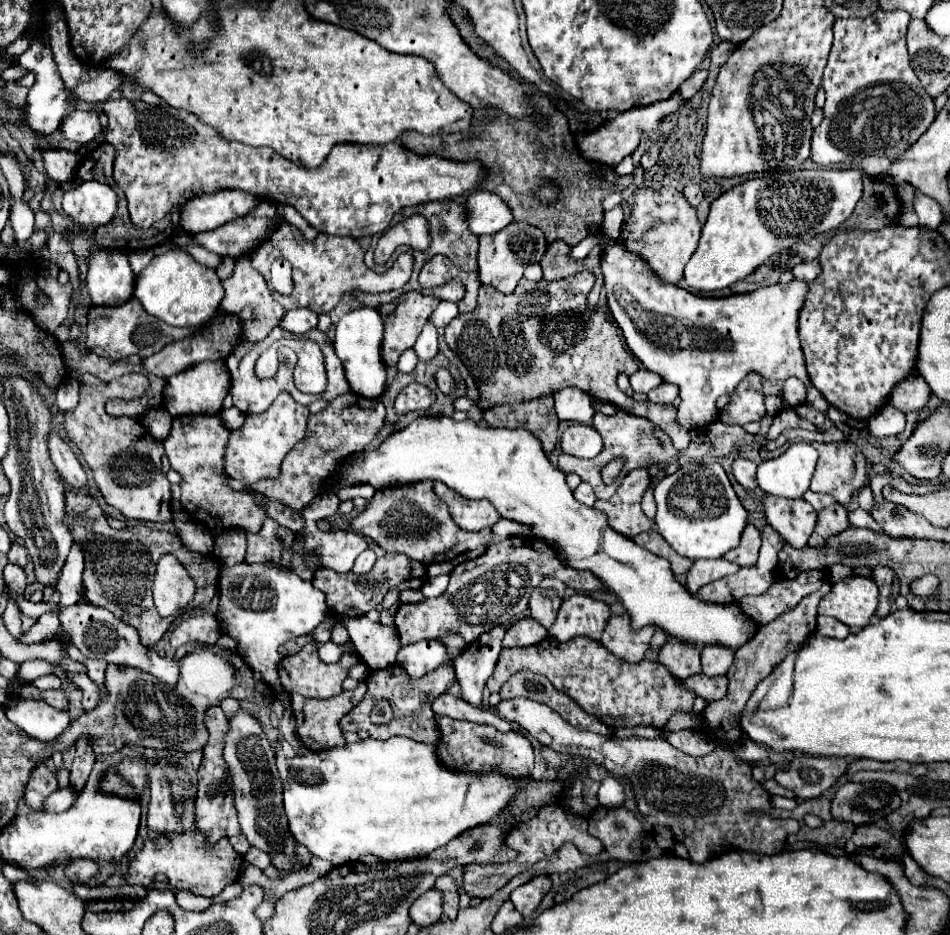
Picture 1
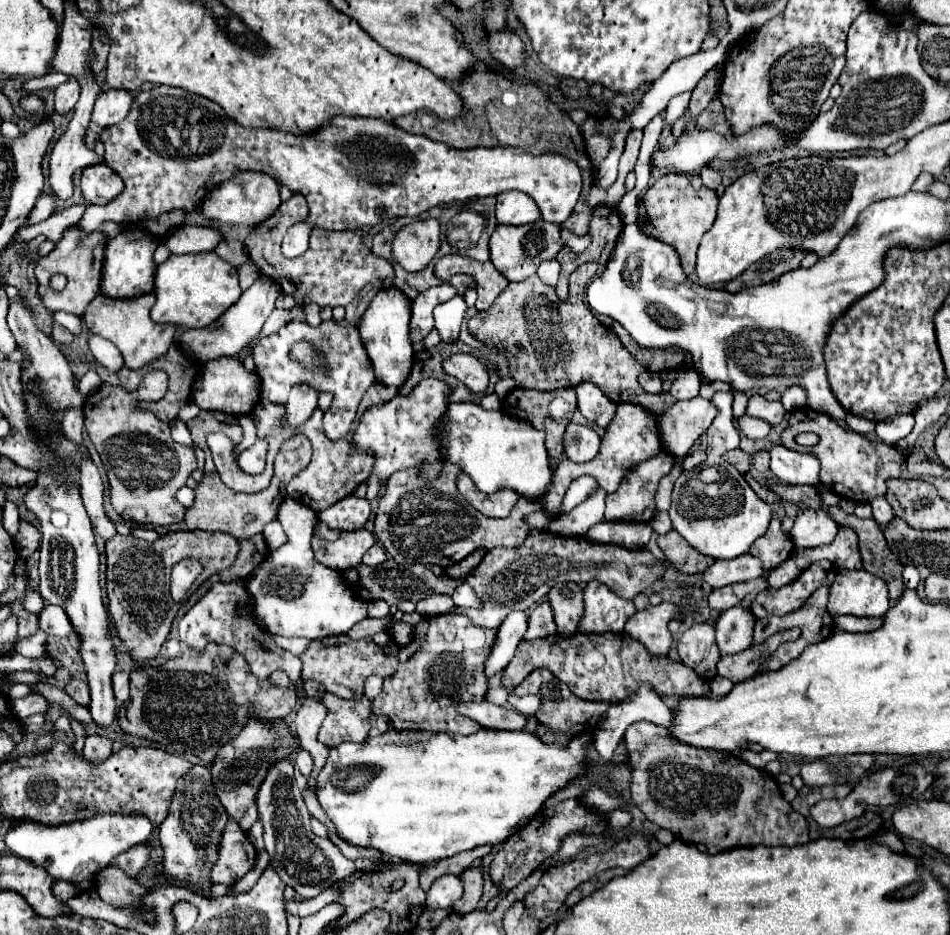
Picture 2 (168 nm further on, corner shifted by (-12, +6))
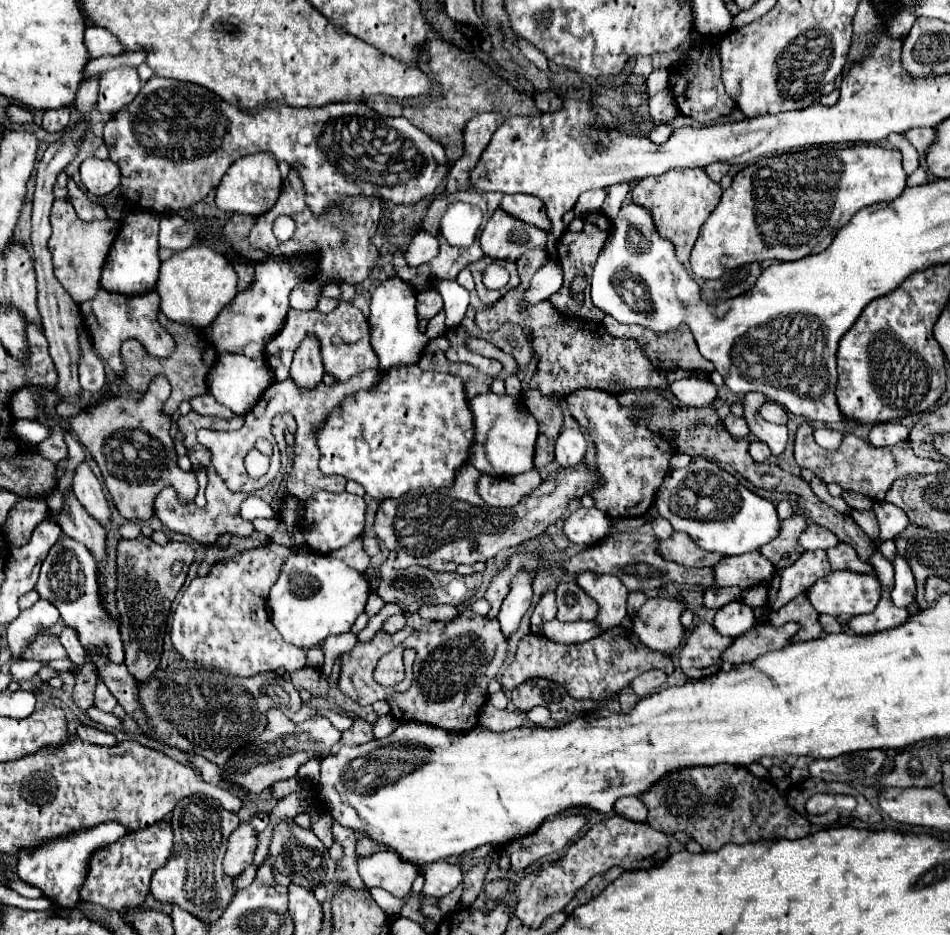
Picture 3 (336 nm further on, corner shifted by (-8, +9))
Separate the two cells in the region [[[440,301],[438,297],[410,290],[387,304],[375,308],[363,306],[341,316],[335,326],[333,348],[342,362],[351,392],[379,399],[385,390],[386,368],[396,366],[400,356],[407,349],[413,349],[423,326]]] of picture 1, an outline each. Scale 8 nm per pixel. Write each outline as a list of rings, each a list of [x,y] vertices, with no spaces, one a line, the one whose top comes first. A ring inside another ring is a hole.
[[[410,290],[392,302],[377,306],[384,328],[381,345],[382,361],[388,368],[396,366],[398,359],[407,349],[413,349],[423,326],[427,324],[428,318],[436,310],[440,301],[438,297],[424,295],[417,290]]]
[[[363,306],[344,314],[335,329],[333,348],[336,356],[342,362],[351,392],[358,396],[379,399],[385,390],[387,366],[382,361],[381,345],[384,328],[377,307]]]

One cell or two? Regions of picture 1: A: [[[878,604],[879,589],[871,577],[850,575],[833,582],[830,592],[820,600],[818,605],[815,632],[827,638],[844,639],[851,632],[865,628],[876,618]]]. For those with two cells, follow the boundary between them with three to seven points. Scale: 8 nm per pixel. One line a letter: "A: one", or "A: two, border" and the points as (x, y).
A: two, border (817, 615), (822, 614), (835, 617), (852, 631)

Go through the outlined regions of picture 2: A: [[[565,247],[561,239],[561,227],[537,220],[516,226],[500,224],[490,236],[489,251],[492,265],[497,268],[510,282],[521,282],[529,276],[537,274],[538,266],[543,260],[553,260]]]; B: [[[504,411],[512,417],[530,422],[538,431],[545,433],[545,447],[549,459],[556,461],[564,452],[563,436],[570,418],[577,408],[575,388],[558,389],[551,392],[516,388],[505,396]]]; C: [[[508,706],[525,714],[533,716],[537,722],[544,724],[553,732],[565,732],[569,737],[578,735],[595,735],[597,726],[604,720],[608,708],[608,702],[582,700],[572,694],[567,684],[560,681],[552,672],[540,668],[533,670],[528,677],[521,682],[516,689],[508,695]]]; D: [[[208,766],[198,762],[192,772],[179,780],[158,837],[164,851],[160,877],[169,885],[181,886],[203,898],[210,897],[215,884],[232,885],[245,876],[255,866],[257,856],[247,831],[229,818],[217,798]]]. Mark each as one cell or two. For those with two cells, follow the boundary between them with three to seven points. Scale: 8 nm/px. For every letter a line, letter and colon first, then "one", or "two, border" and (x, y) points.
A: one
B: one
C: two, border (512, 692), (518, 696), (532, 694), (539, 699), (539, 707), (533, 713), (533, 716)
D: two, border (230, 819), (225, 824), (220, 835), (216, 860), (208, 874), (209, 879), (214, 884)

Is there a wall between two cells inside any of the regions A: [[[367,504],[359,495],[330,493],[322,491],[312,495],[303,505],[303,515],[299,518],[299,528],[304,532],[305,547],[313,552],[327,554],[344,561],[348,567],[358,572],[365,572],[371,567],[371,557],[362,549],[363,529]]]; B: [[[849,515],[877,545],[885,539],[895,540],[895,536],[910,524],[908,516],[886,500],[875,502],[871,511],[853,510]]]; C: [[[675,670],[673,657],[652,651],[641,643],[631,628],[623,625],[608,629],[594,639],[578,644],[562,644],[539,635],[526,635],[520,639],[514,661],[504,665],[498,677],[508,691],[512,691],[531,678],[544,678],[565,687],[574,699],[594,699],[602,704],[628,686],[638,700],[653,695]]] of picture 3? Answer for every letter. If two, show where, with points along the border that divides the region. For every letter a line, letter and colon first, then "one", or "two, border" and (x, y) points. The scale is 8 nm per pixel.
A: two, border (359, 536), (353, 537), (345, 544), (333, 548), (326, 553)
B: two, border (871, 509), (879, 528), (880, 537), (875, 540)
C: two, border (667, 675), (658, 668), (646, 669), (628, 685)

